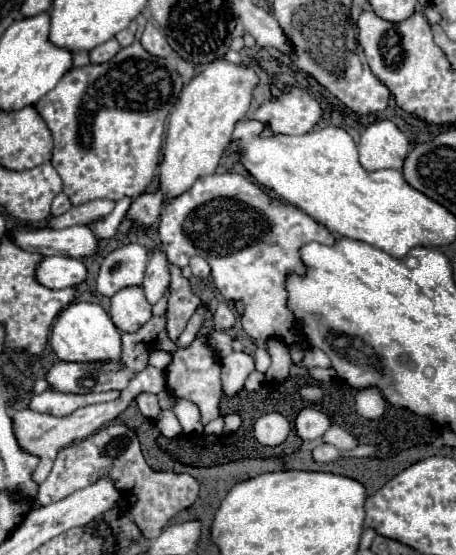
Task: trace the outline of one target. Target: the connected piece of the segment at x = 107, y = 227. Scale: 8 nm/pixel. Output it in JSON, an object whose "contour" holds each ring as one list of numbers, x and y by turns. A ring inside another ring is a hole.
{"contour":[[132,198,118,200,118,202,116,202,116,206,114,206,114,210,112,210,108,216,98,218,98,220,90,222,90,224,88,224,88,228,94,232,94,236,96,236,96,238,102,238,102,240,104,240,104,238,112,238,112,236,116,234,118,224,120,224,120,222,122,222,122,218,126,216,126,210,128,210,130,202,132,202]]}

